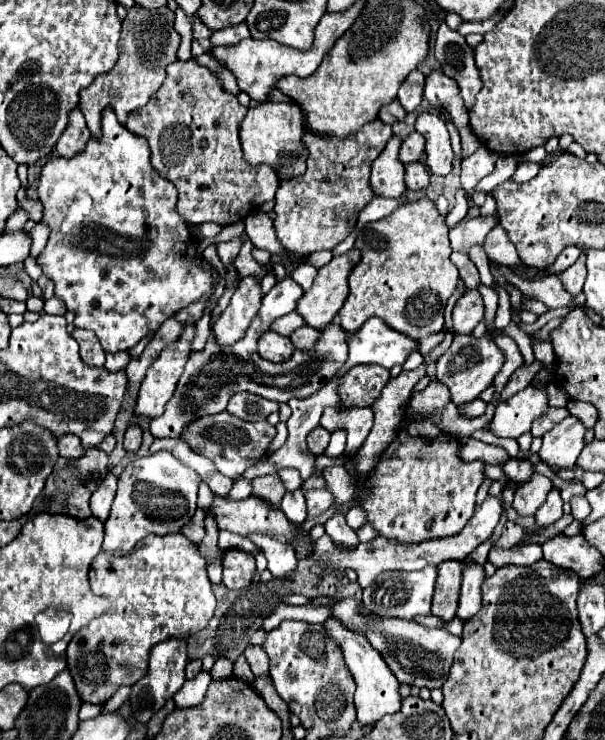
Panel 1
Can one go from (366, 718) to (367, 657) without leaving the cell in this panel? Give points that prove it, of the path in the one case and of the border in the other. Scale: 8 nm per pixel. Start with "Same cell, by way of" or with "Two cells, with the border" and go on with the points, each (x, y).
Same cell, by way of (370, 688)

